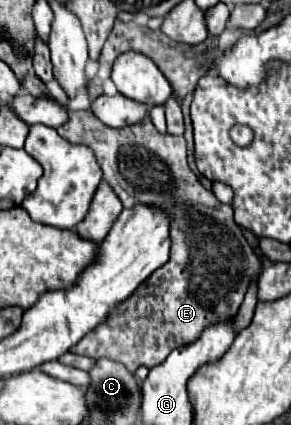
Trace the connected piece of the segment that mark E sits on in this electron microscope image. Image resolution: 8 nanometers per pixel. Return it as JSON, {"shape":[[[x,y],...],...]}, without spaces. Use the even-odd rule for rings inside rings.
{"shape":[[[55,79],[45,85],[68,112],[69,120],[57,128],[59,136],[73,144],[93,148],[101,170],[105,170],[103,180],[119,196],[123,208],[131,208],[133,204],[155,206],[165,210],[171,222],[169,262],[161,266],[161,272],[153,272],[153,276],[113,312],[107,324],[101,324],[97,332],[89,332],[89,336],[81,338],[73,352],[93,360],[117,360],[131,372],[139,366],[153,368],[161,364],[171,350],[197,340],[205,328],[231,320],[243,304],[247,288],[259,278],[263,264],[243,230],[235,224],[233,208],[221,204],[189,168],[187,142],[183,136],[159,134],[149,114],[133,126],[109,128],[91,114],[88,87],[71,99]]]}

